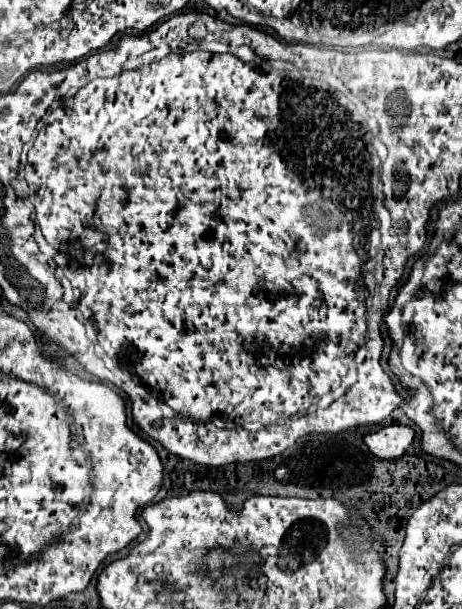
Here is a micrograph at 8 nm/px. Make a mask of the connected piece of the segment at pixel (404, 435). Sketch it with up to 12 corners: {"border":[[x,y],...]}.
{"border":[[383,426],[363,436],[383,460],[399,458],[411,446],[409,426]]}

